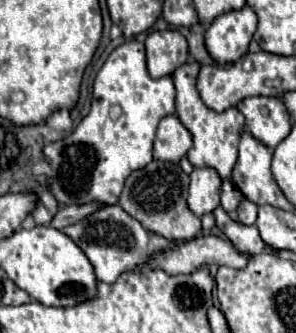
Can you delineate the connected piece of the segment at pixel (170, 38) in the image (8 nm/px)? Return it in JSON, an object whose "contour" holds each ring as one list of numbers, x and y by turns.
{"contour":[[155,30,145,40,147,68,151,78,173,74,177,66,187,62,187,40,179,30]]}

